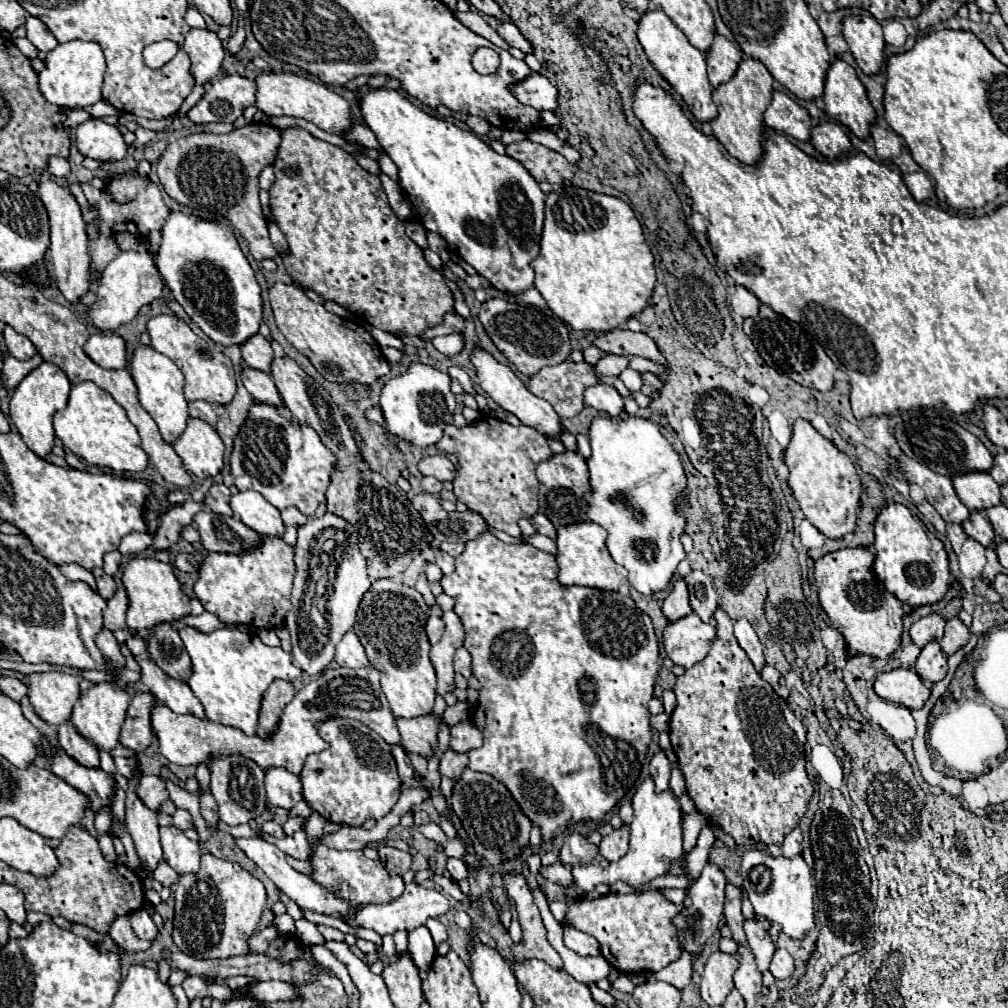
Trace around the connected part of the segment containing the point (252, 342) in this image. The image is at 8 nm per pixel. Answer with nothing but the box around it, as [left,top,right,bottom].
[240,333,272,373]

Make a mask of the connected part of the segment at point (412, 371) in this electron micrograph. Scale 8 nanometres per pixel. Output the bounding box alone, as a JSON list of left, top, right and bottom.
[380,361,456,447]

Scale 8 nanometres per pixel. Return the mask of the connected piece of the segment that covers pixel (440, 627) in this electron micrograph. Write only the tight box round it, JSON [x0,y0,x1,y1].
[426,615,444,645]

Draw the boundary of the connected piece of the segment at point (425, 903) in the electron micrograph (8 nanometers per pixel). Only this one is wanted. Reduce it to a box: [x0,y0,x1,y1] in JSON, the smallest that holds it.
[354,883,450,935]

